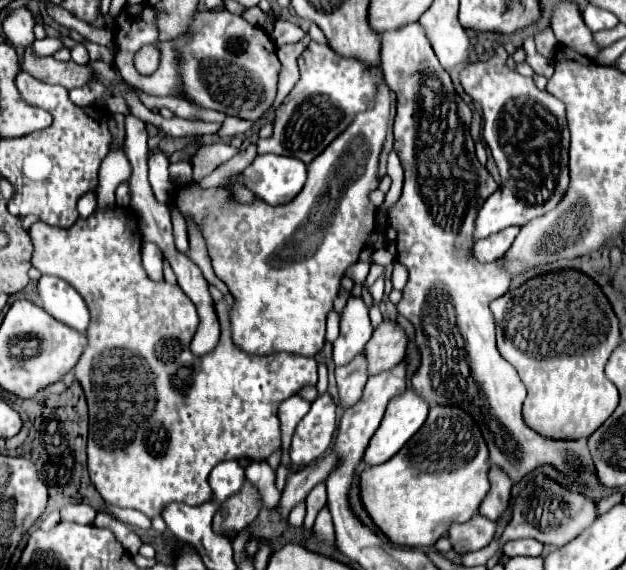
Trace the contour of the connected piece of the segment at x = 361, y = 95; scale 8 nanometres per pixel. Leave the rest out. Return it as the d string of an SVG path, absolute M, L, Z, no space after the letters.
M311 42L299 56L301 80L283 100L273 124L273 136L257 140L257 154L281 154L293 156L309 164L317 158L351 122L359 112L375 106L377 86L383 84L381 66L367 68L357 58L339 56L325 44Z

